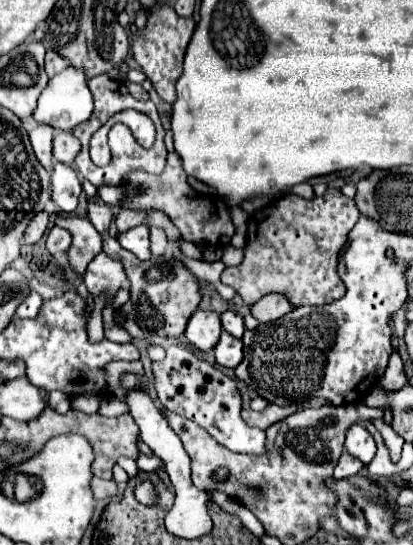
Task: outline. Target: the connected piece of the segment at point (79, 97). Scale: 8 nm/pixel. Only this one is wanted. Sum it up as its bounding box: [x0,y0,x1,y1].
[33,65,93,131]

